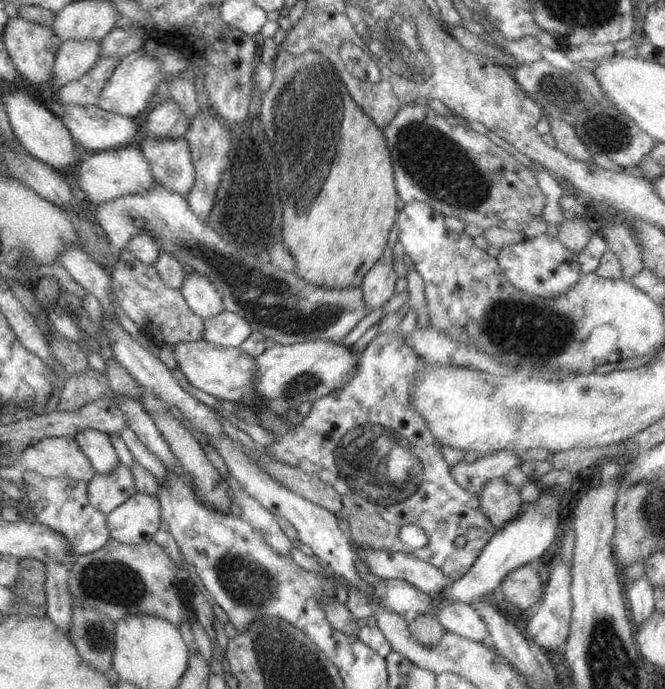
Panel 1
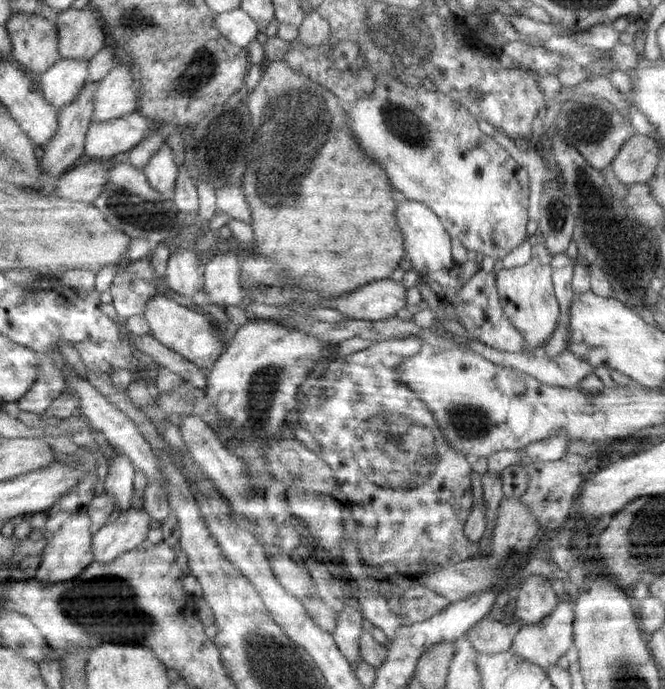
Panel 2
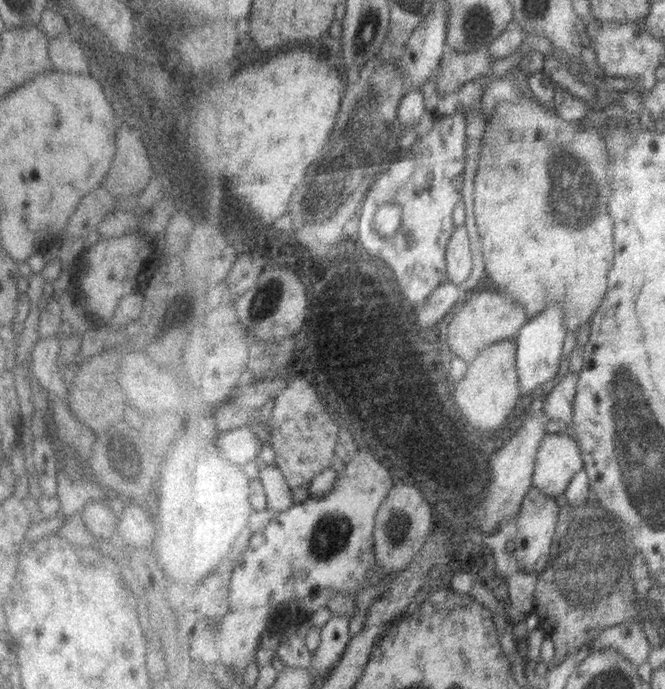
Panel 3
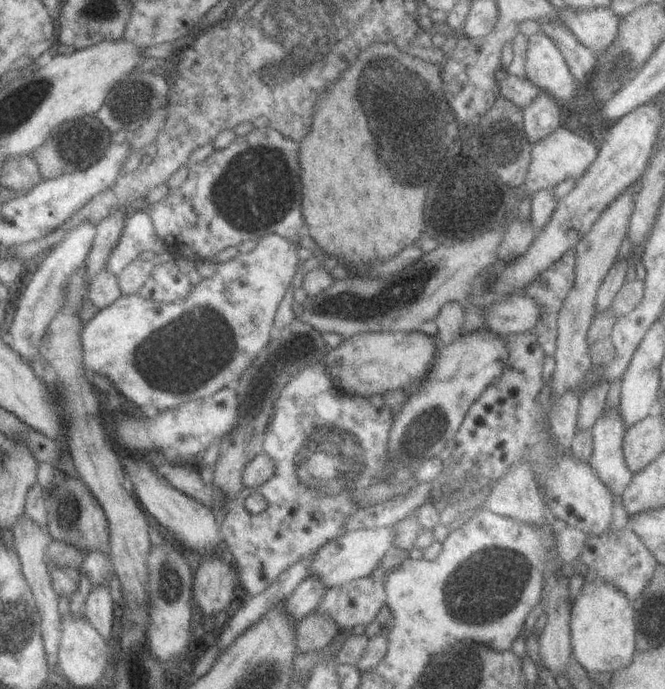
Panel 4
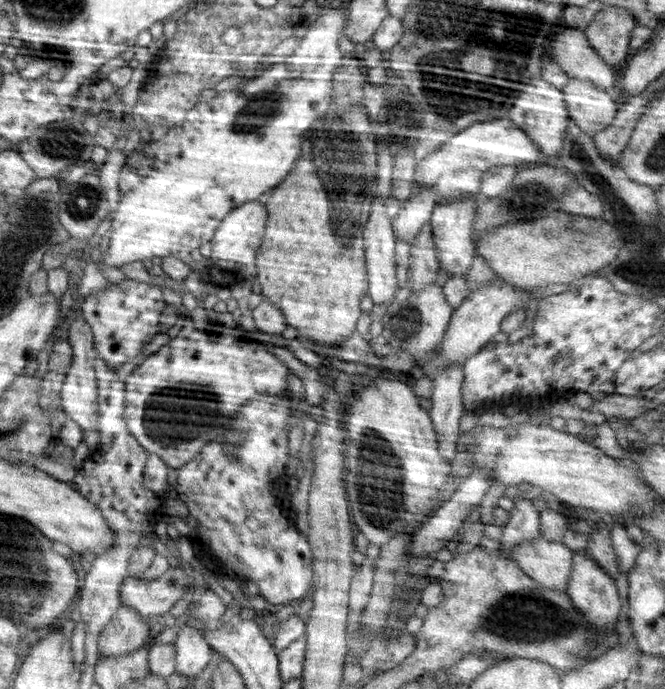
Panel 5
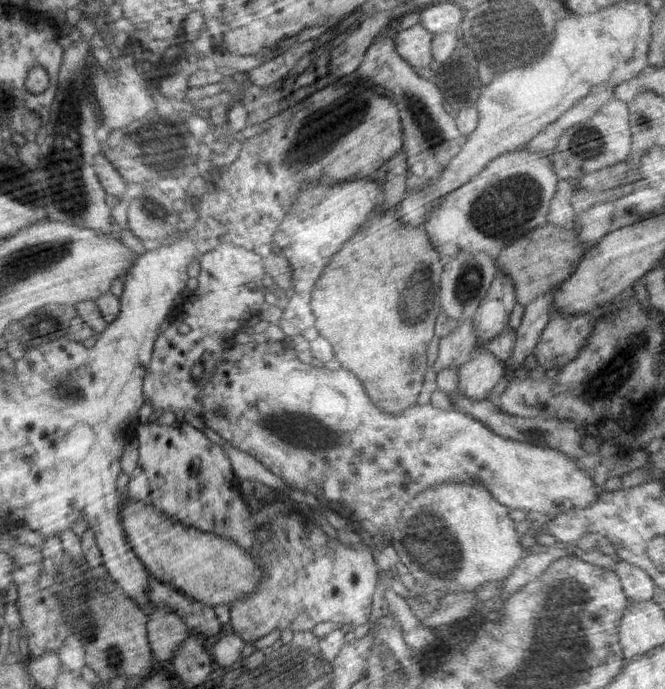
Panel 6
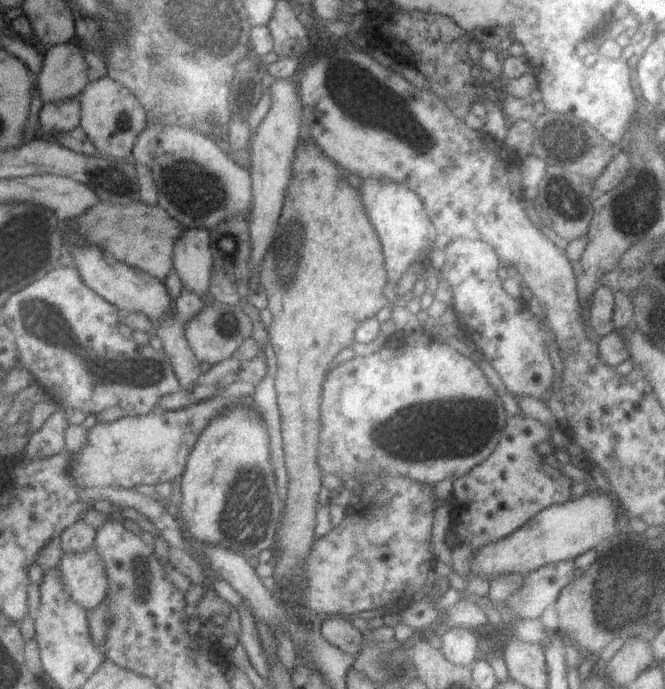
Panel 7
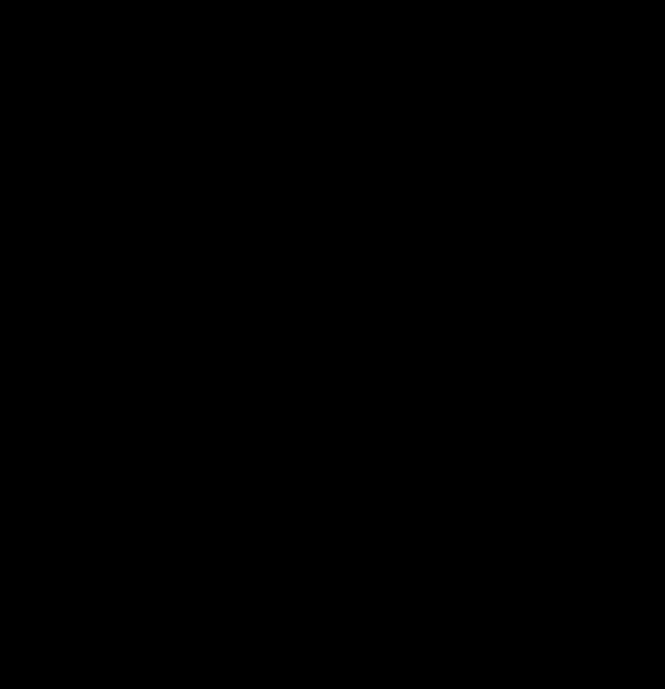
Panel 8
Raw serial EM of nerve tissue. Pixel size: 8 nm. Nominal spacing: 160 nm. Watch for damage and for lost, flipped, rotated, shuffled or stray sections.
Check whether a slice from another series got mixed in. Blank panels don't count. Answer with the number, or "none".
3

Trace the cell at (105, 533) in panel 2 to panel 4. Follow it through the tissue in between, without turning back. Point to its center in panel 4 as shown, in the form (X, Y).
(505, 424)

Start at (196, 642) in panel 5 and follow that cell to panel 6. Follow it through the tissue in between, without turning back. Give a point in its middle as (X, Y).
(230, 647)

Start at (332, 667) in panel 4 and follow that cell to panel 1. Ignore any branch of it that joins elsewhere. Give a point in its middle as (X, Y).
(420, 684)

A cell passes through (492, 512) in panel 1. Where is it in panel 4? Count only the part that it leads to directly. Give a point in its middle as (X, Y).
(299, 345)

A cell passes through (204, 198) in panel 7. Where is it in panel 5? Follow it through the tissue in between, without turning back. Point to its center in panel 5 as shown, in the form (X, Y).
(450, 171)

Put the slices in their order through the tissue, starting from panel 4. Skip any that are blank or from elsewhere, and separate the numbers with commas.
4, 1, 2, 5, 7, 6

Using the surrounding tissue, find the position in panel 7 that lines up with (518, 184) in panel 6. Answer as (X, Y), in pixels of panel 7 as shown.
(188, 170)

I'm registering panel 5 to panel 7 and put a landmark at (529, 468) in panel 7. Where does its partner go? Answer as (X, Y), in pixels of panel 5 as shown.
(113, 459)

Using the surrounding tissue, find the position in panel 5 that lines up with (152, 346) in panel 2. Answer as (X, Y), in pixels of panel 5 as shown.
(478, 362)

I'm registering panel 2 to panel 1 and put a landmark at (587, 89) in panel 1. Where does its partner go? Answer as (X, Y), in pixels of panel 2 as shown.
(590, 71)

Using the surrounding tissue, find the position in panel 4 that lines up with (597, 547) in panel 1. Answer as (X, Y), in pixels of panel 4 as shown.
(132, 575)

